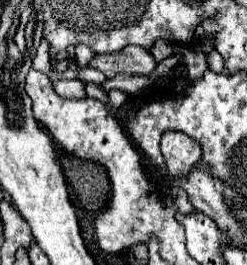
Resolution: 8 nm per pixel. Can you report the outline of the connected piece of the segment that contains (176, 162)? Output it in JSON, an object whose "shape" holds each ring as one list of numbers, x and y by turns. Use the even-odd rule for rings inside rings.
{"shape":[[166,131,160,139,160,151,164,155,168,173,174,177,186,175,202,157,198,141,180,131]]}

